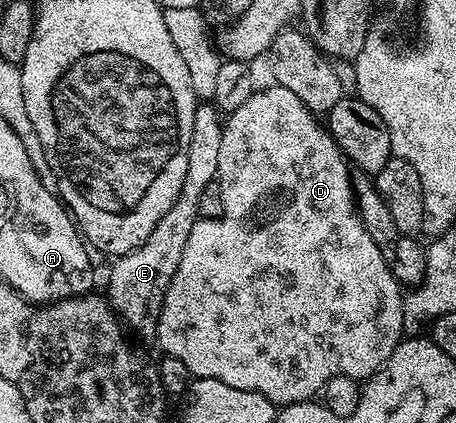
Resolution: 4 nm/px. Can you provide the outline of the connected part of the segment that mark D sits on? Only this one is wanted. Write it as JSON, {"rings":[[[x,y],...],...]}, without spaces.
{"rings":[[[271,86],[253,91],[243,106],[238,106],[227,117],[222,134],[222,151],[218,154],[216,171],[221,186],[224,214],[219,219],[199,219],[186,250],[182,250],[182,262],[174,270],[174,278],[164,295],[164,305],[154,329],[160,352],[186,362],[186,366],[196,378],[214,378],[234,386],[238,390],[257,392],[277,406],[300,404],[323,393],[324,387],[334,378],[348,376],[357,382],[367,381],[378,369],[383,368],[392,357],[392,352],[400,345],[406,332],[404,323],[404,297],[402,285],[392,273],[392,265],[382,258],[382,250],[374,246],[374,238],[366,230],[356,208],[356,194],[352,191],[350,165],[341,154],[340,148],[322,127],[315,115],[298,98],[298,94],[279,86]]]}

